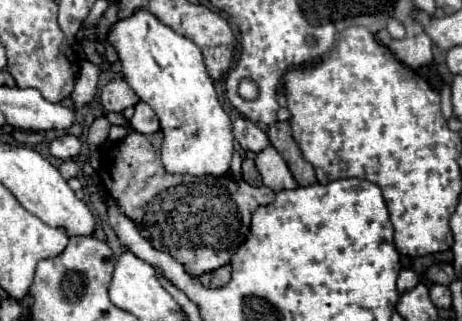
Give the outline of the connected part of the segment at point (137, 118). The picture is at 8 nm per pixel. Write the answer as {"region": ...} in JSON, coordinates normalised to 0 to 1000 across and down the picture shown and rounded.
{"region":[[[301,315],[301,321],[292,327],[292,358],[284,364],[279,389],[284,389],[292,408],[314,414],[314,421],[344,408],[344,371],[340,371],[335,346],[331,346],[318,321],[310,321],[310,315]]]}

